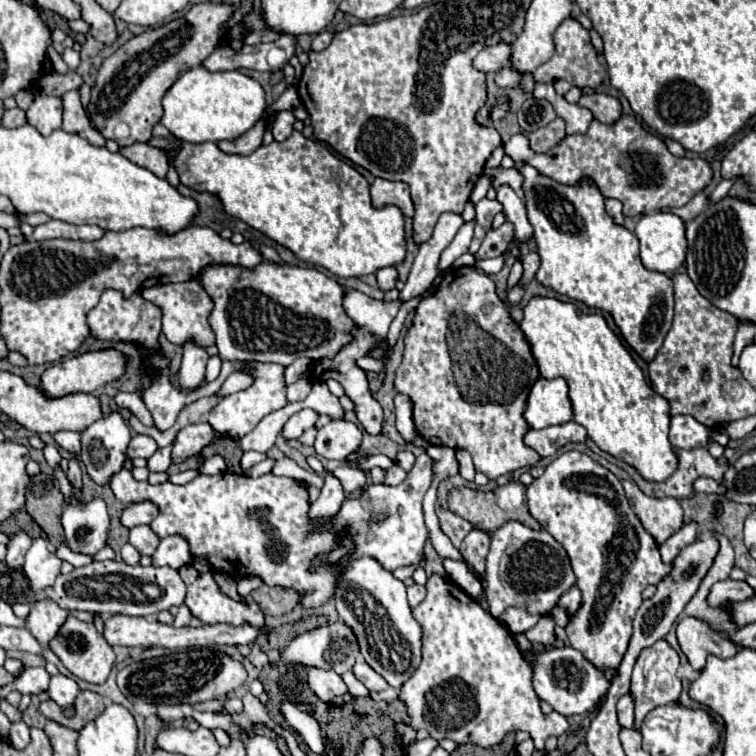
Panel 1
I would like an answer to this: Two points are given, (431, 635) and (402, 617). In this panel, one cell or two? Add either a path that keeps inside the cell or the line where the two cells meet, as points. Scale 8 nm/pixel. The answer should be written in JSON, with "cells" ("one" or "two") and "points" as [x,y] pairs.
{"cells":"two","points":[[400,690],[402,685],[416,672],[421,663],[421,629],[420,624],[414,619],[412,608]]}

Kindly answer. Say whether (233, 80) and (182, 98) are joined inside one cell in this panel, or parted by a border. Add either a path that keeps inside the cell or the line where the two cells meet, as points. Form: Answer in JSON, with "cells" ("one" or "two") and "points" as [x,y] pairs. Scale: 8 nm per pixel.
{"cells":"one","points":[[207,93]]}

